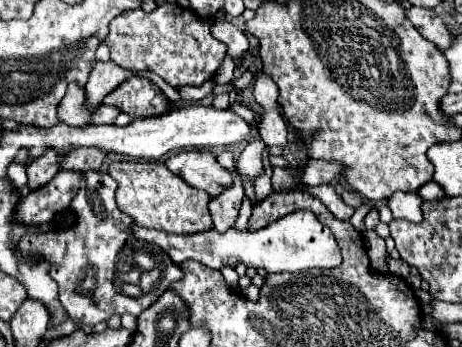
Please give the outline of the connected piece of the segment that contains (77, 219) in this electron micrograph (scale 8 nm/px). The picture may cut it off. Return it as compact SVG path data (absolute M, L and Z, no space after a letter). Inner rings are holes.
M89 171L85 173L85 181L81 181L81 189L77 191L77 197L73 197L69 209L71 209L71 223L51 229L47 233L27 233L17 243L17 249L21 249L21 255L25 259L45 259L49 261L49 275L59 285L59 301L67 313L69 319L81 321L89 327L109 321L113 315L139 315L149 305L157 301L161 293L167 291L167 287L183 277L183 271L179 265L175 265L159 247L137 243L131 235L133 219L121 213L115 205L115 179L105 171ZM125 245L131 245L135 249L143 249L157 257L161 267L161 279L155 283L151 293L141 293L137 297L129 297L121 291L121 287L115 283L115 255L125 249Z

